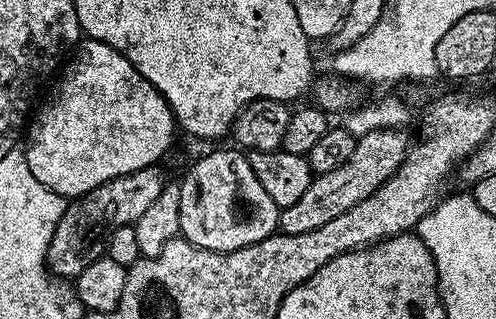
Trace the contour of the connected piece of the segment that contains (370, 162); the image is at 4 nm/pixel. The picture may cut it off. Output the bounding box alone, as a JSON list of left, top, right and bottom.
[279,128,411,235]

